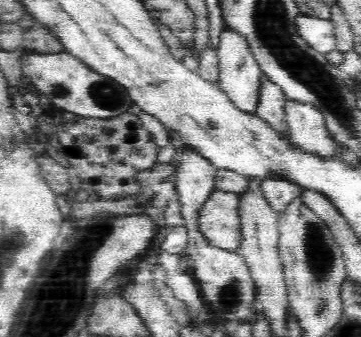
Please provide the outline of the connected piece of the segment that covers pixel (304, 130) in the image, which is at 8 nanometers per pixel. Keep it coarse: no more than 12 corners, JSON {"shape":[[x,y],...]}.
{"shape":[[286,98],[292,143],[327,162],[341,147],[317,108]]}

